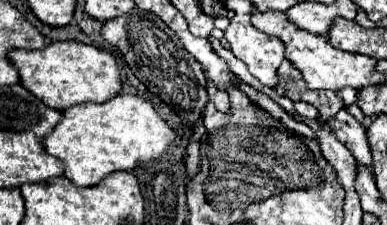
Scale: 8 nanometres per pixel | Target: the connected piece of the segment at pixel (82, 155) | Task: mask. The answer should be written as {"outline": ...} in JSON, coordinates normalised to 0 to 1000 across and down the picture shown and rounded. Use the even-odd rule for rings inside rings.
{"outline":[[[305,418],[269,462],[202,462],[171,480],[165,524],[114,613],[124,684],[171,720],[165,782],[191,827],[248,827],[279,773],[305,756],[346,756],[372,720],[398,720],[429,684],[455,622],[455,587],[408,516],[388,453],[341,418]]]}

